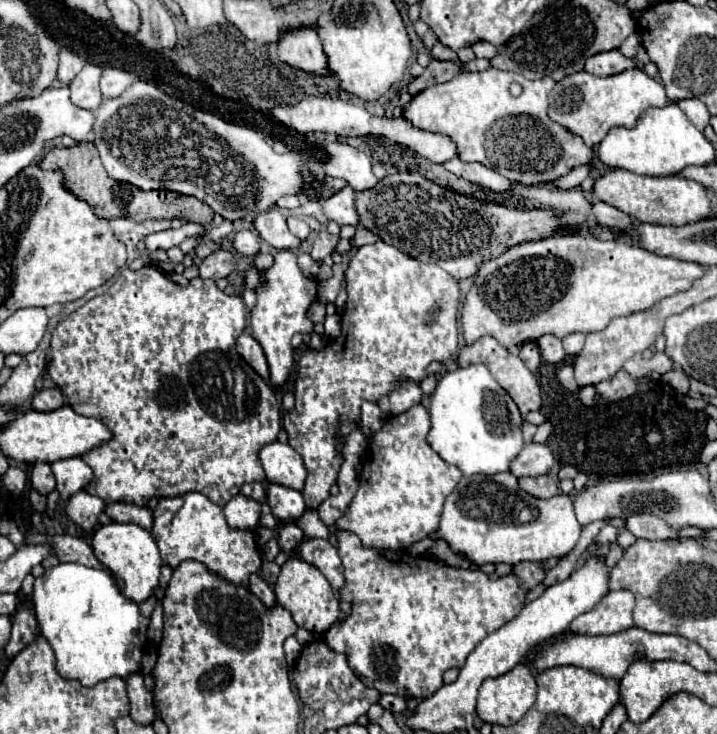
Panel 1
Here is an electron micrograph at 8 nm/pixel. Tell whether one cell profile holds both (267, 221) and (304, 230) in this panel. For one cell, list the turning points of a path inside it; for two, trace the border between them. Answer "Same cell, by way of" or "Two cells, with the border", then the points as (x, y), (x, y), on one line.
Two cells, with the border (287, 220), (287, 225), (290, 229), (290, 232), (292, 232), (294, 236), (300, 238), (300, 240), (303, 240), (305, 243)

